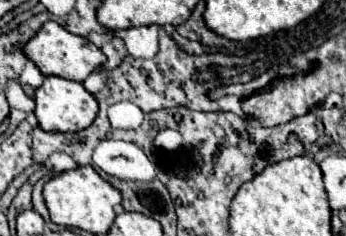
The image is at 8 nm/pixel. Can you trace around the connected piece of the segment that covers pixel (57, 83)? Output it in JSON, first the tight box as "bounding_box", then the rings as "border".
{"bounding_box":[34,76,98,132],"border":[[[46,76],[44,84],[34,94],[34,102],[34,114],[44,132],[78,132],[88,128],[98,114],[96,98],[80,82],[66,80],[60,76]]]}

